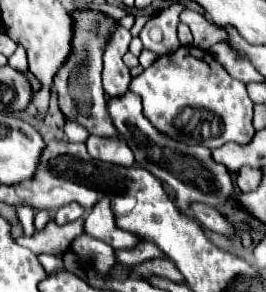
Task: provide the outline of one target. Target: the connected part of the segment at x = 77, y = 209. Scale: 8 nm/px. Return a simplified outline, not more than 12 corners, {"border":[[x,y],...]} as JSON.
{"border":[[77,203],[60,207],[55,215],[57,225],[79,219],[85,209]]}

